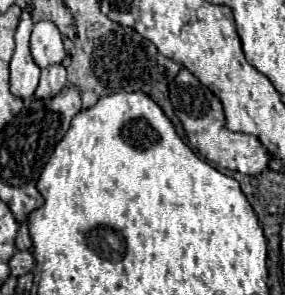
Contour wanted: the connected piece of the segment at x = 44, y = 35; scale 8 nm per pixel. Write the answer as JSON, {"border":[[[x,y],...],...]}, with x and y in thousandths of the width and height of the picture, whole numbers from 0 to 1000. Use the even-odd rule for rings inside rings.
{"border":[[[175,71],[126,78],[112,98],[112,119],[105,119],[105,173],[112,173],[119,214],[140,234],[218,214],[218,200],[232,193],[232,173],[225,173],[218,119],[211,119],[204,92]]]}

